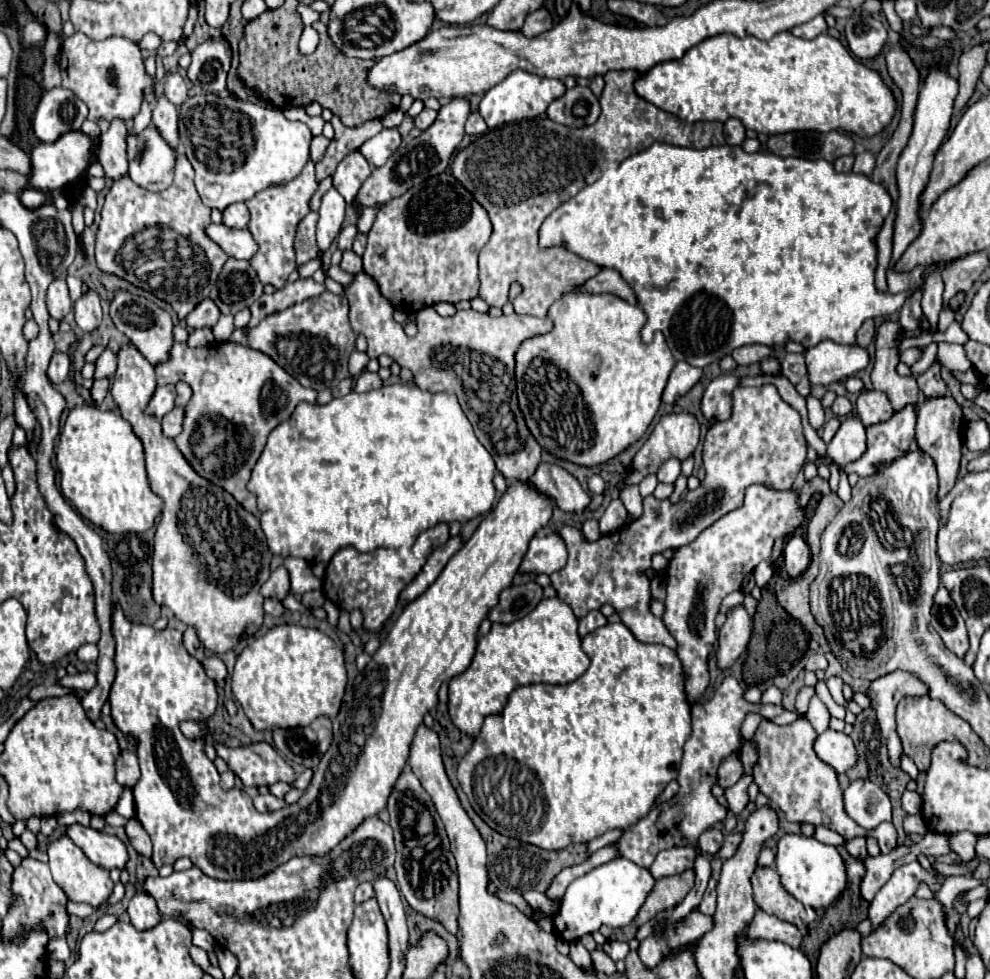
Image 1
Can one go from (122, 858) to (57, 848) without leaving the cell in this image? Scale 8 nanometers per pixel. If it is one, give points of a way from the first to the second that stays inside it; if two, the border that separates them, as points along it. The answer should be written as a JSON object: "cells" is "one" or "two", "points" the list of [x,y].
{"cells":"two","points":[[66,834],[82,849],[84,855],[92,863],[107,869],[109,872]]}

